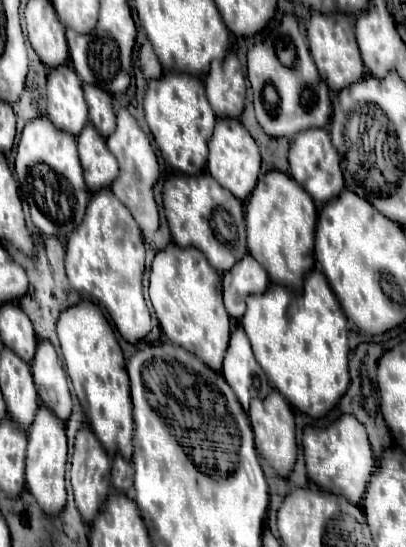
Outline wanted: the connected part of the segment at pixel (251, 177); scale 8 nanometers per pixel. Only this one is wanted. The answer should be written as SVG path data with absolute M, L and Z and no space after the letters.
M219 118L215 124L215 134L211 136L209 142L209 162L207 162L207 170L211 172L211 176L223 186L227 188L235 198L239 200L247 200L251 190L257 184L259 178L259 170L261 170L261 156L259 156L259 148L257 142L253 140L253 136L249 134L249 130L241 124L239 118Z

